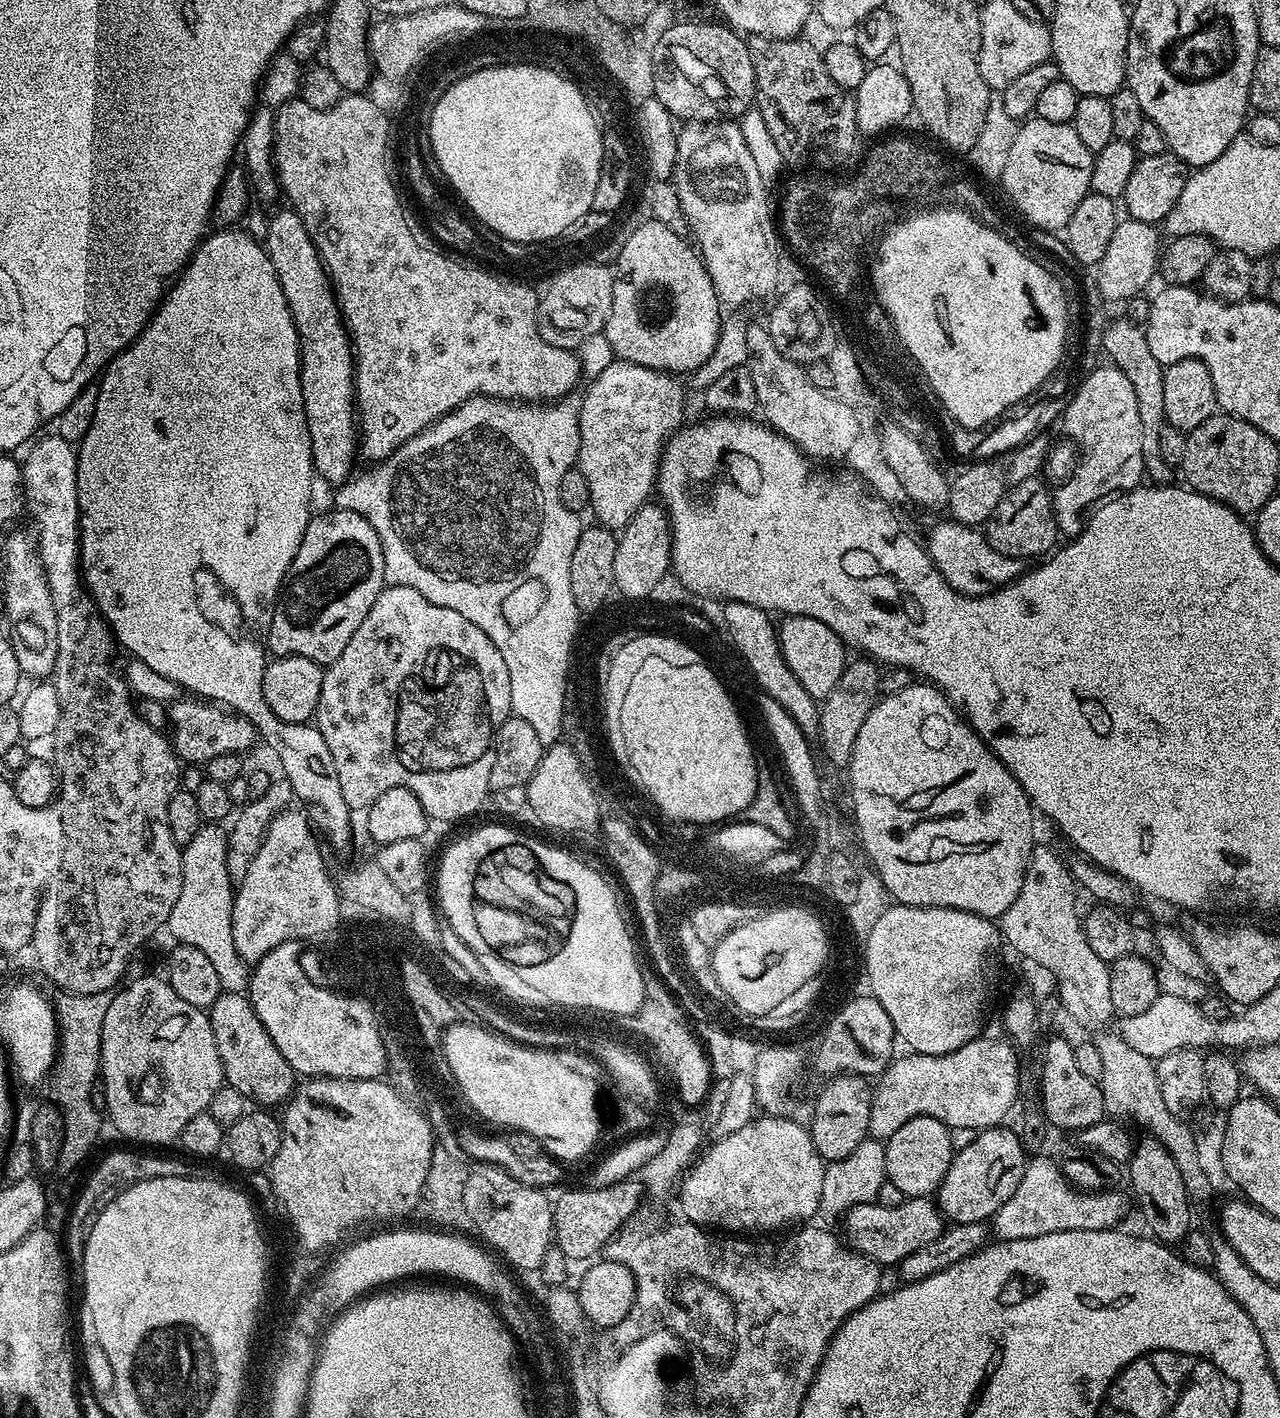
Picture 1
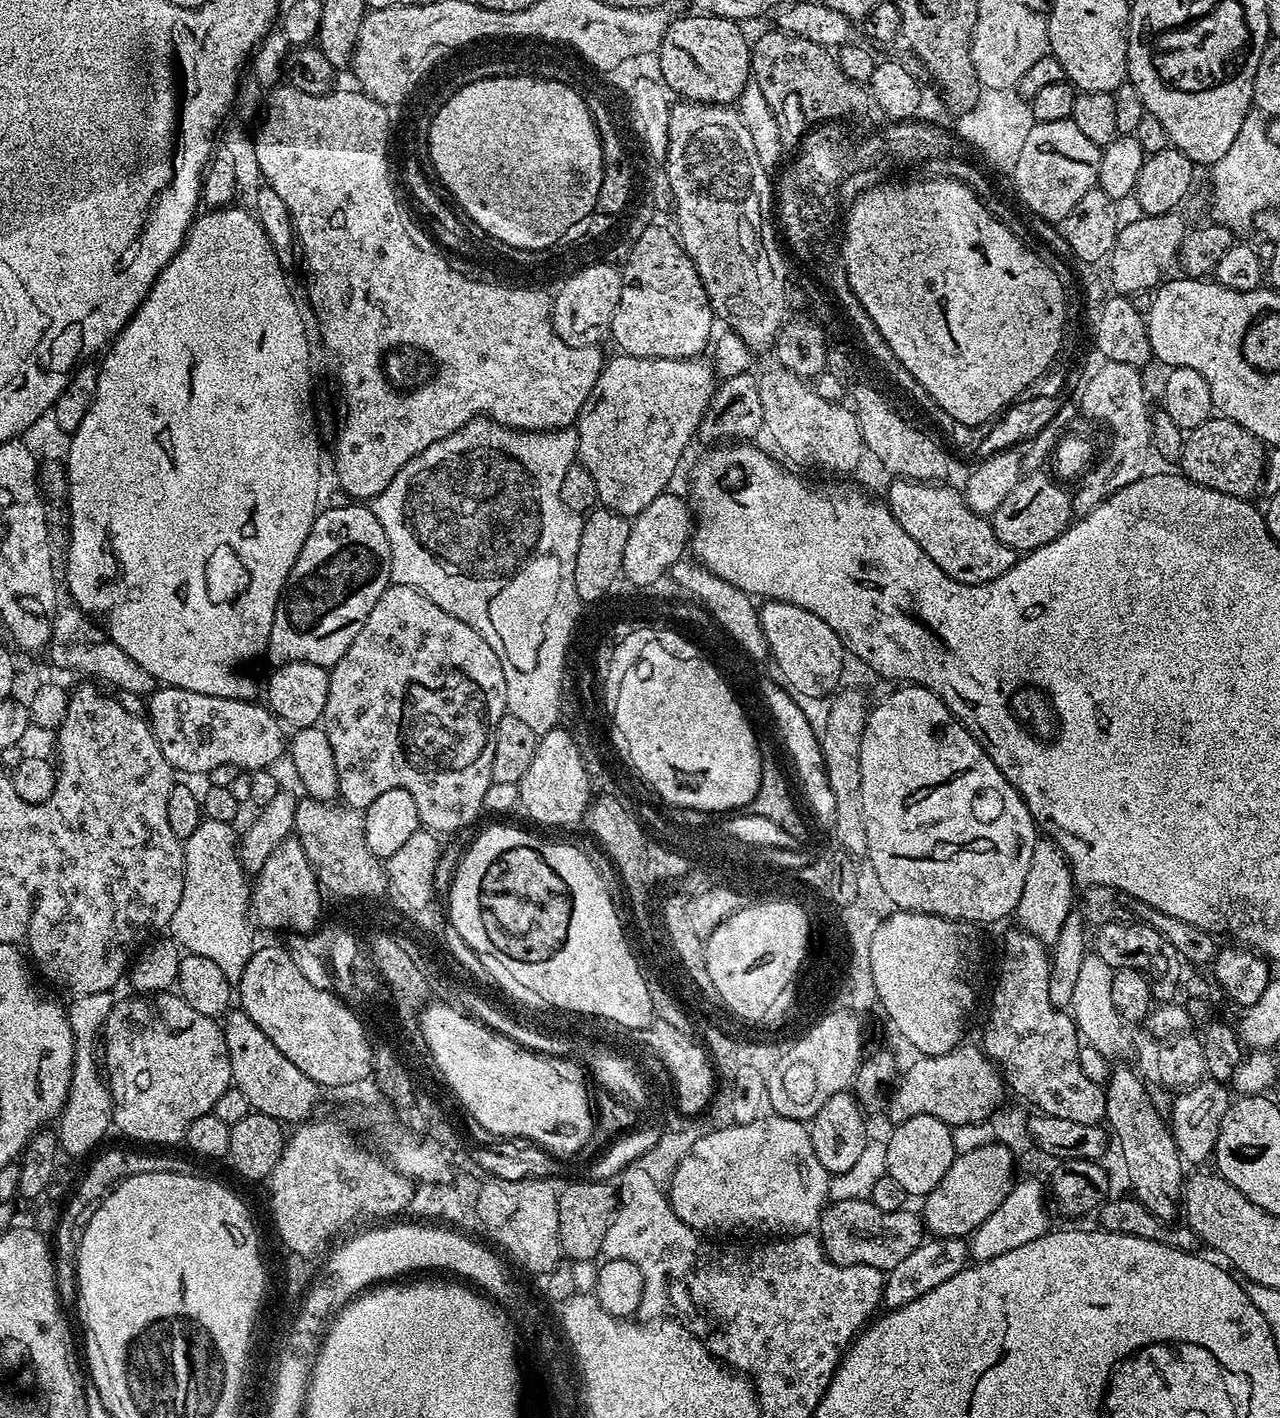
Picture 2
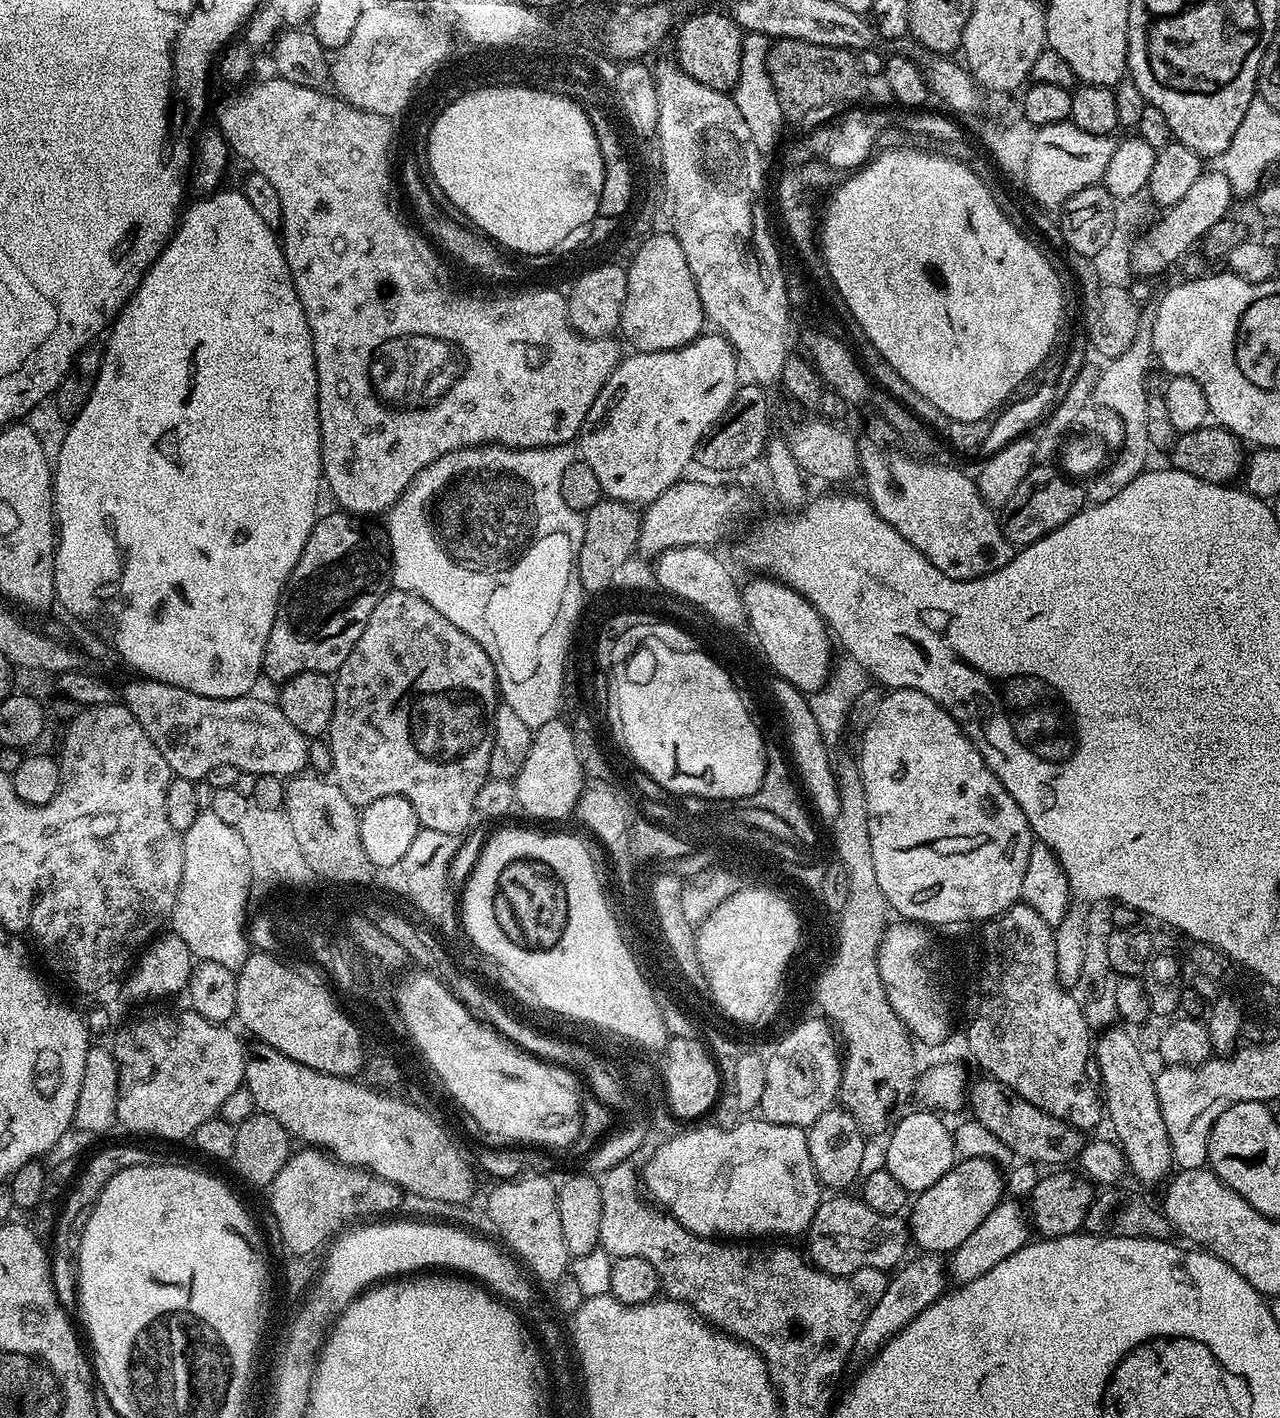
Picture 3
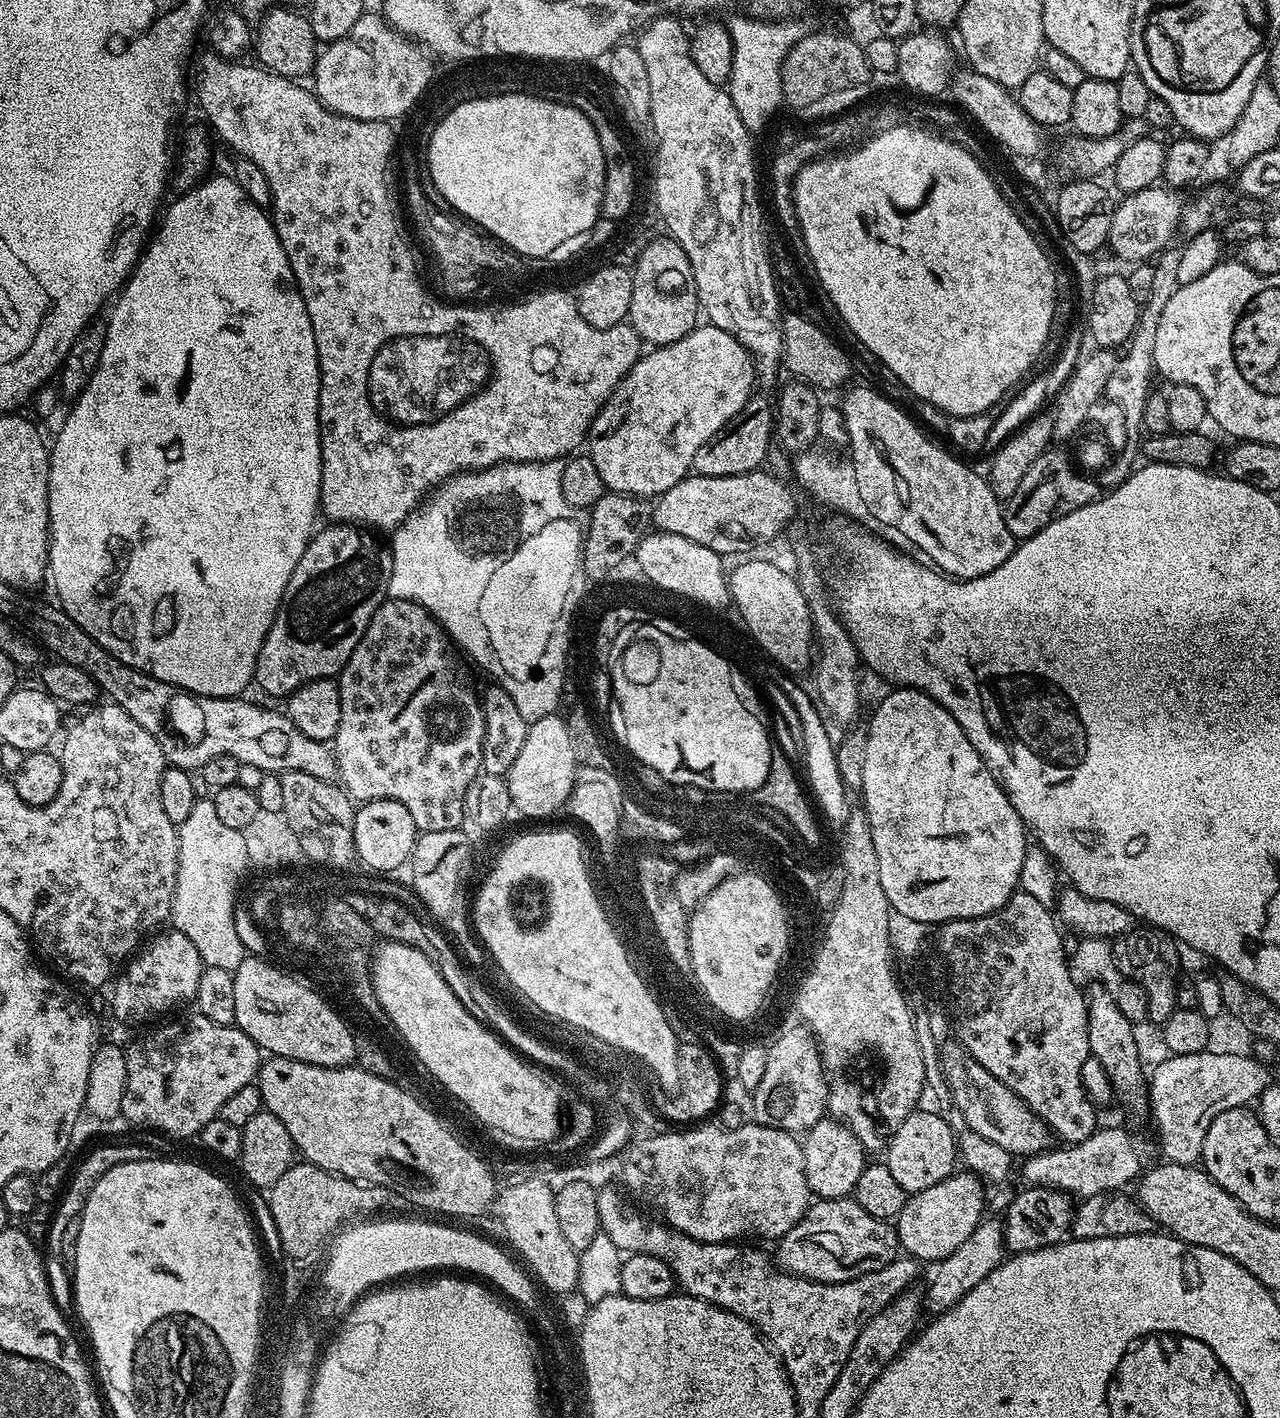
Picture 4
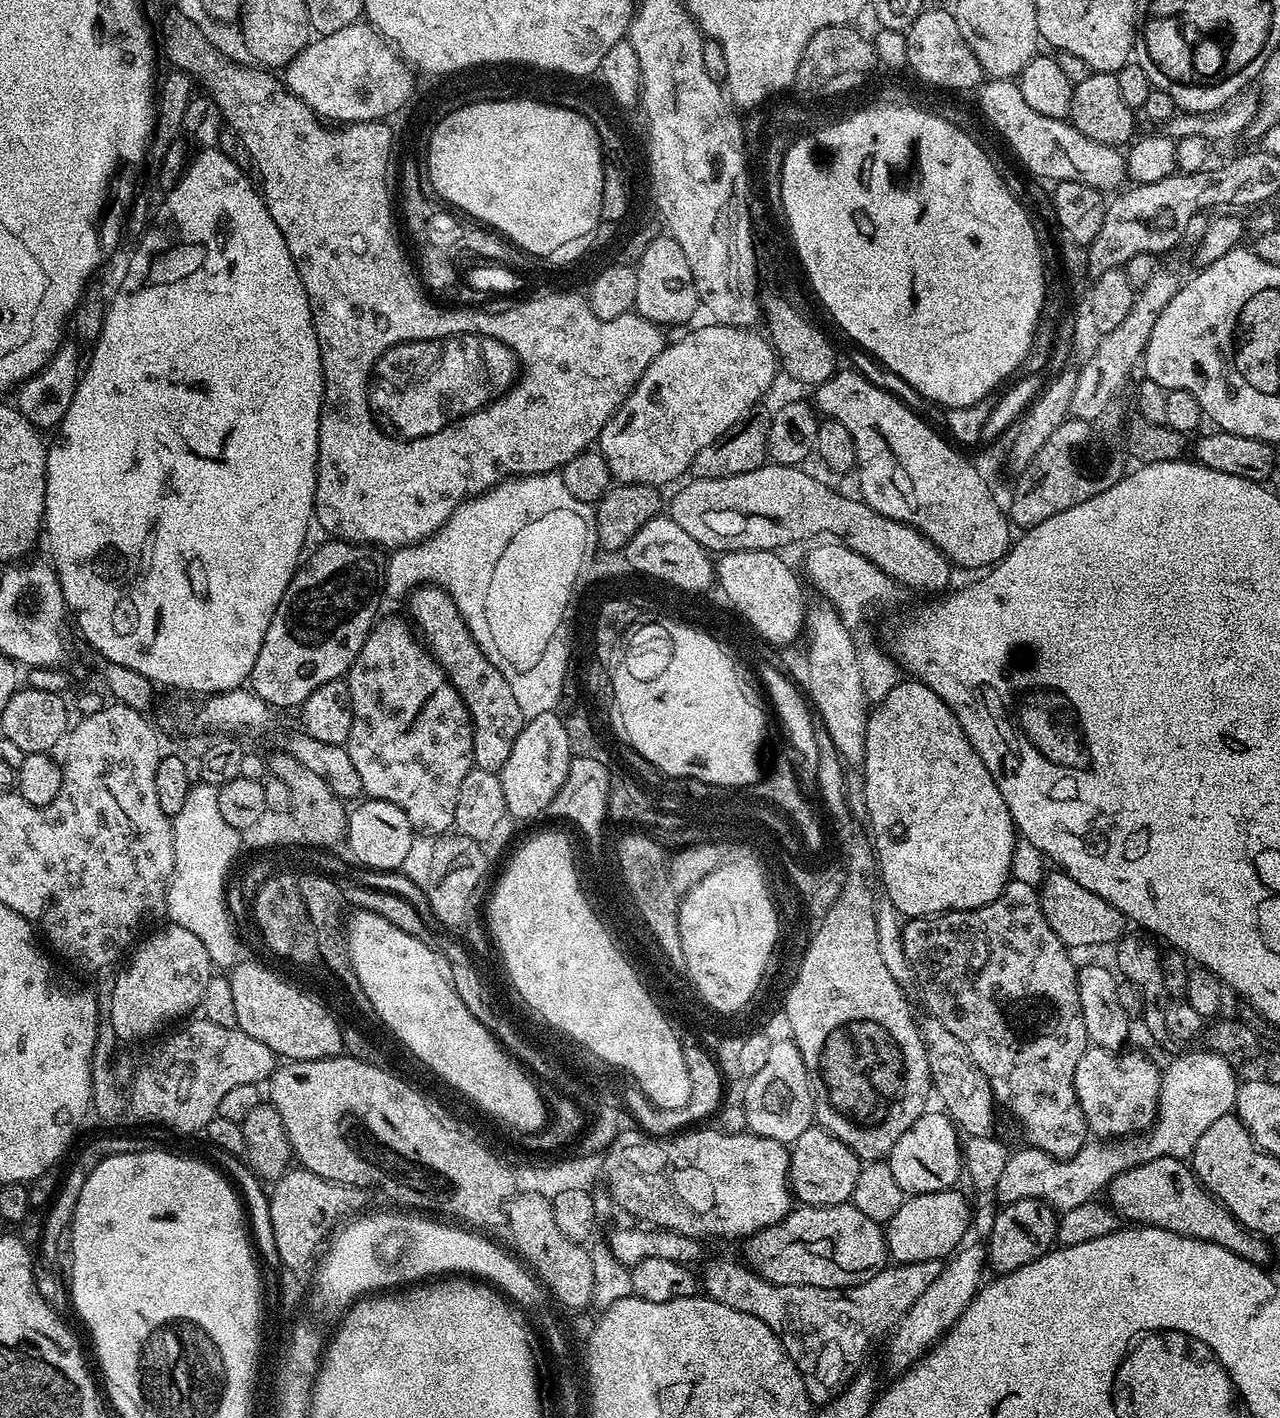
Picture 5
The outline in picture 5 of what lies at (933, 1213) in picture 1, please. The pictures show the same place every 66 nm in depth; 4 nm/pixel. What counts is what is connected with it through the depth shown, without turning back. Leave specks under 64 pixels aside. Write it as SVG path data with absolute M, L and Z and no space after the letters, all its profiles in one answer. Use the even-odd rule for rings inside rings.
M851 1202L834 1206L793 1207L774 1226L763 1228L743 1241L743 1263L771 1284L797 1284L819 1288L853 1288L855 1284L874 1278L889 1263L886 1232Z

